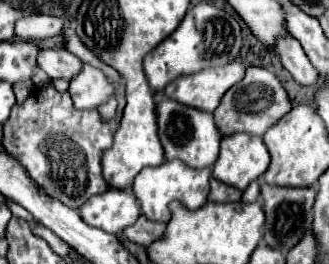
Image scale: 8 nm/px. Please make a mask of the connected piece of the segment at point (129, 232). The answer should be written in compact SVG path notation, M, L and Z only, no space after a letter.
M139 216L137 218L137 222L135 224L131 224L123 234L131 240L131 242L135 242L135 244L145 244L145 246L149 246L149 244L153 244L155 240L159 240L161 236L163 236L163 232L165 232L165 222L155 222L155 220L149 220L147 216Z

